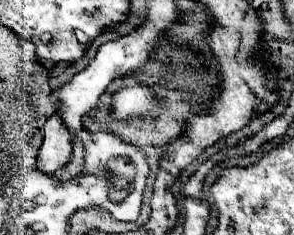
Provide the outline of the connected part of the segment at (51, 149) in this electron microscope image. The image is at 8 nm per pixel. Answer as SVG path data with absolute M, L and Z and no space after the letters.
M53 114L45 122L45 140L39 150L35 168L47 176L53 176L69 162L71 148L73 148L73 142L71 142L69 130L63 126L61 118Z

